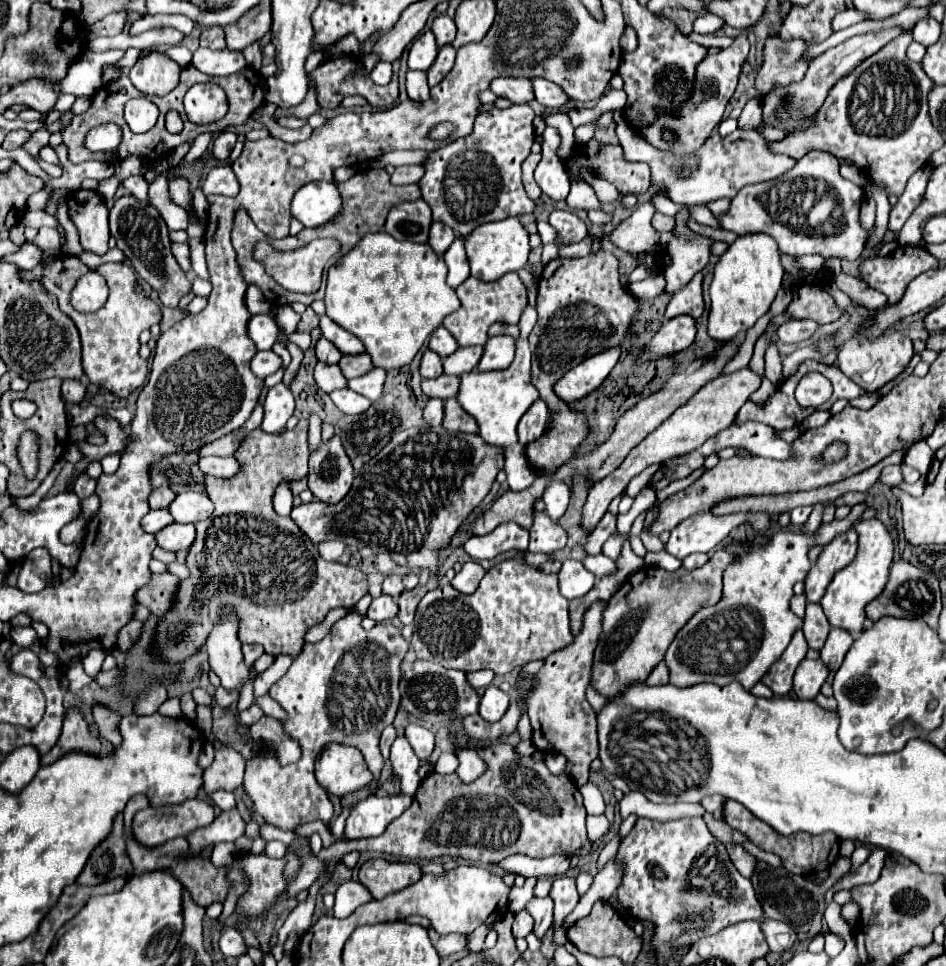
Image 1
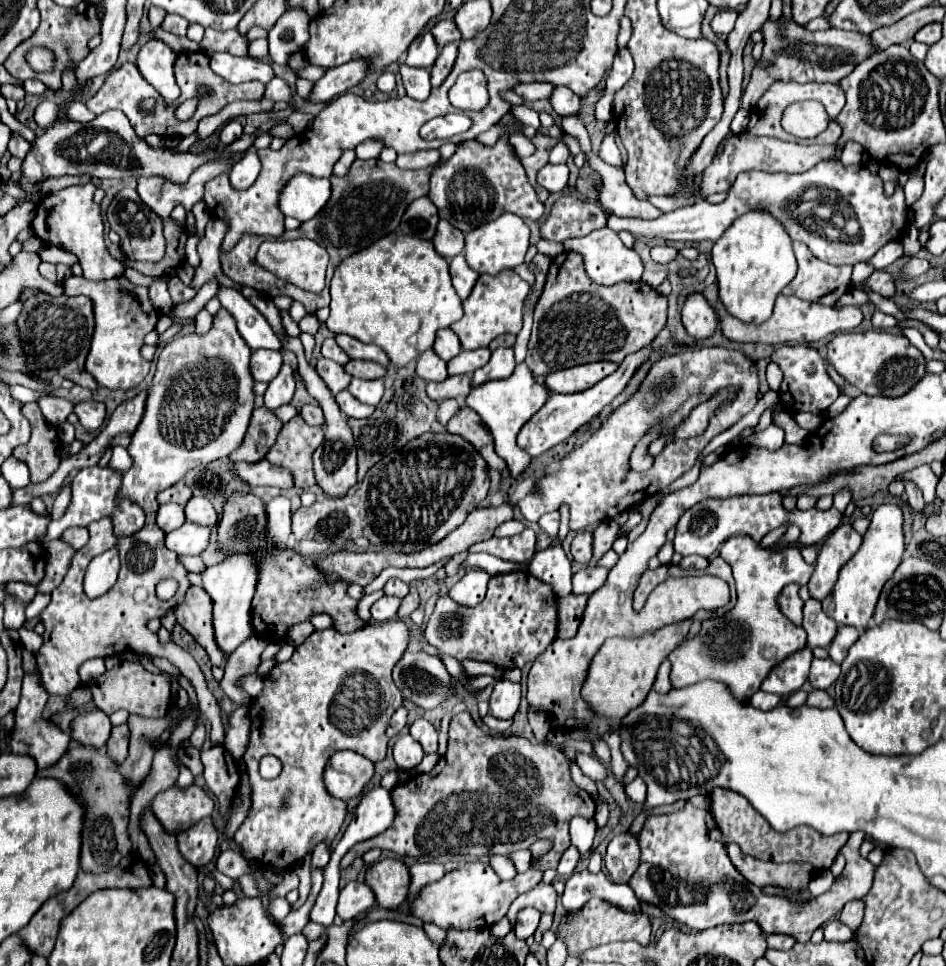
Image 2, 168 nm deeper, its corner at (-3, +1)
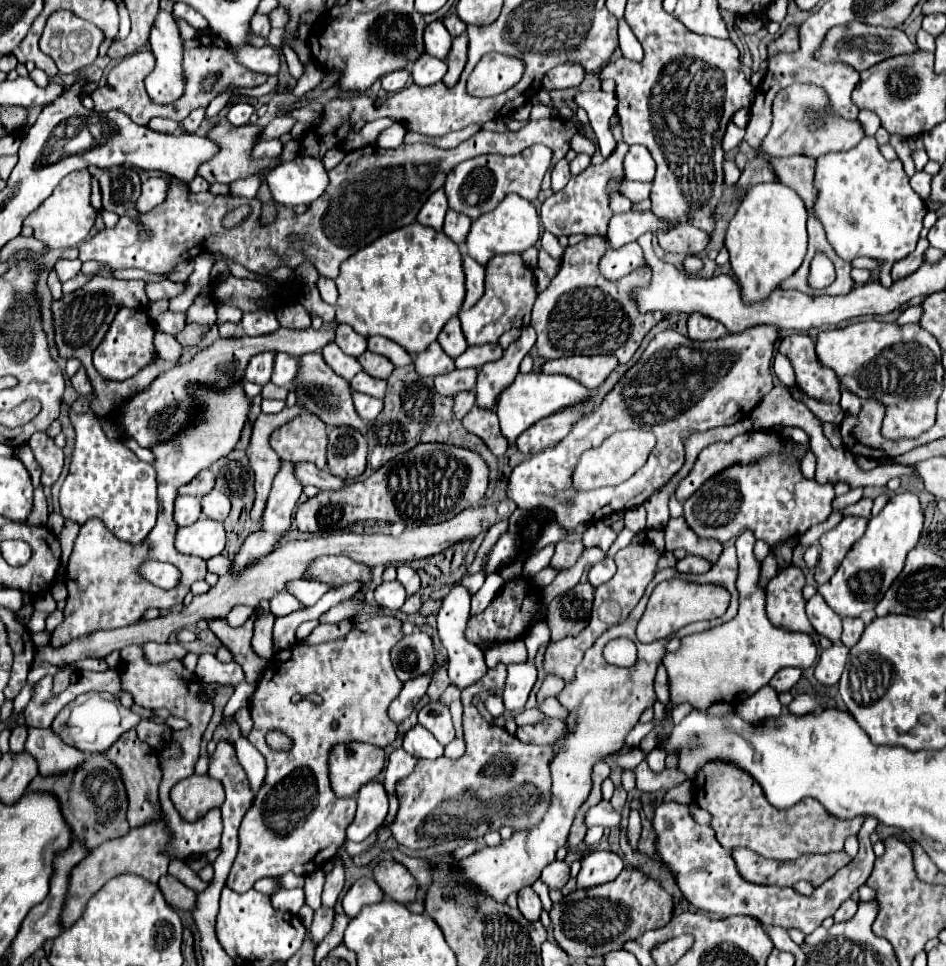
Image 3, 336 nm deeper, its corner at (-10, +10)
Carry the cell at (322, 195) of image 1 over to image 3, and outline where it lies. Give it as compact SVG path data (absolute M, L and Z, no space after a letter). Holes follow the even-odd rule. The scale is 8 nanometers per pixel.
M297 156L291 162L281 162L269 170L265 180L273 200L285 206L309 206L329 184L323 162L313 156Z

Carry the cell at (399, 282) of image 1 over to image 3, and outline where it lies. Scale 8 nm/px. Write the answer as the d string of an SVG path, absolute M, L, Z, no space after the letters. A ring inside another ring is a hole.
M419 222L411 226L403 226L393 230L369 246L355 252L341 264L341 272L335 278L337 284L337 320L341 324L353 326L355 332L363 336L385 336L403 346L409 354L417 354L425 350L431 342L437 340L443 326L453 318L465 298L465 274L463 274L463 258L455 242L451 242L443 232L421 226ZM429 324L425 332L423 326Z

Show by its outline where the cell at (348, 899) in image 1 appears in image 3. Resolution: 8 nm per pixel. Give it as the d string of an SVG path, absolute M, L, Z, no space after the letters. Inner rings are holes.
M363 876L345 894L345 898L343 898L343 910L345 910L347 916L357 916L363 906L377 904L383 898L385 898L385 894L379 888L379 884L373 878Z

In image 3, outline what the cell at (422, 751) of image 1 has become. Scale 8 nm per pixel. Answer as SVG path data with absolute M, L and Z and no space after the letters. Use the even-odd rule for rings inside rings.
M429 702L419 710L419 724L427 728L443 746L447 746L455 738L449 706L441 702Z

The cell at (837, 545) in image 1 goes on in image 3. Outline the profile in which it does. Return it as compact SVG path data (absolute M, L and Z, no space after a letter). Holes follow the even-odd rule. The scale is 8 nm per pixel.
M845 516L833 530L819 538L819 564L815 566L817 584L825 584L839 568L849 548L863 536L867 518Z

